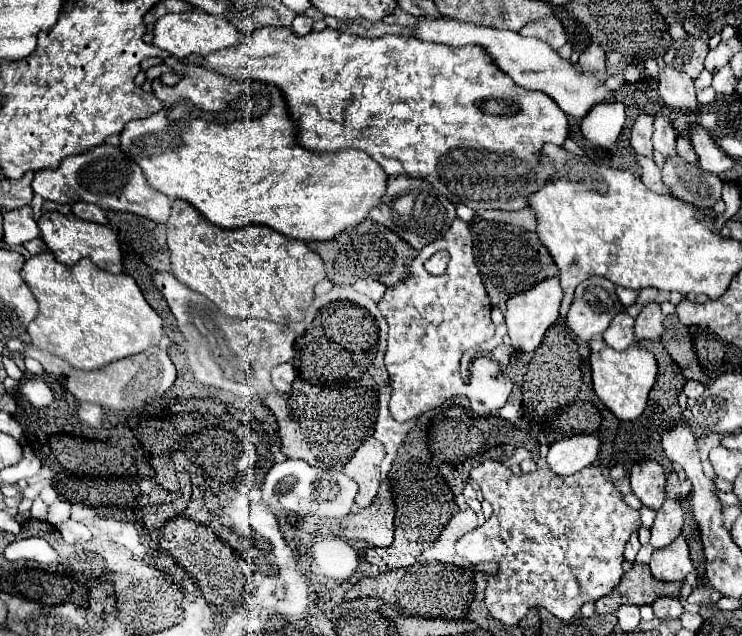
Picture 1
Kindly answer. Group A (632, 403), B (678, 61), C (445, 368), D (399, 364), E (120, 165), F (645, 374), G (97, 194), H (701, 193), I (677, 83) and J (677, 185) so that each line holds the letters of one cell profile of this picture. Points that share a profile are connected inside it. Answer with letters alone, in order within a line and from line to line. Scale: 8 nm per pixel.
A F
B
C D
E G
H J
I

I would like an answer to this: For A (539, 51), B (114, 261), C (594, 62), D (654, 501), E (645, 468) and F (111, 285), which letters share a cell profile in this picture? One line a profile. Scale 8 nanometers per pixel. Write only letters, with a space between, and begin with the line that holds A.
A
B
C
D E
F

